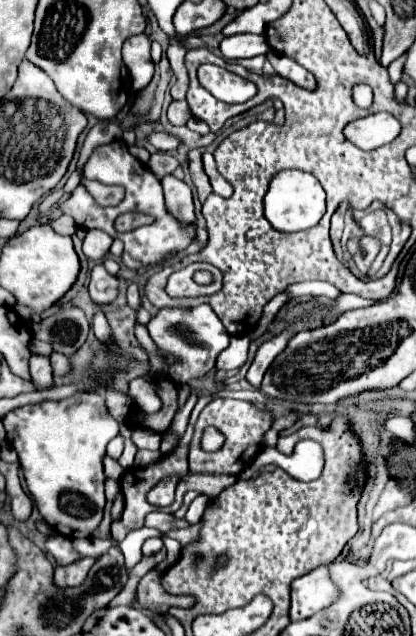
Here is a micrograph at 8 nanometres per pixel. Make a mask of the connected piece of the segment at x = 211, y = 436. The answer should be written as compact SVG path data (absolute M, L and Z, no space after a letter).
M207 428L205 434L203 434L203 448L207 452L215 452L217 448L221 448L225 437L220 432L217 432L215 428Z

